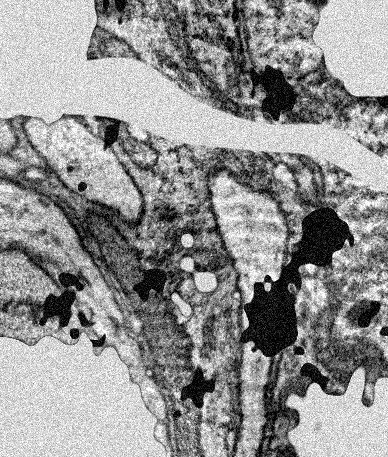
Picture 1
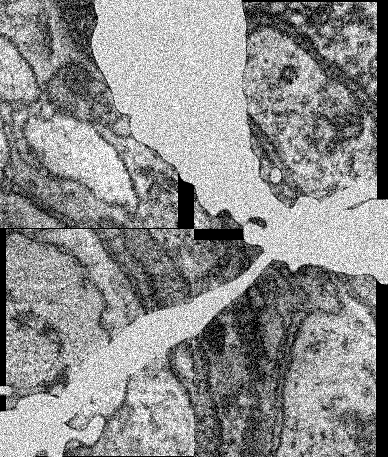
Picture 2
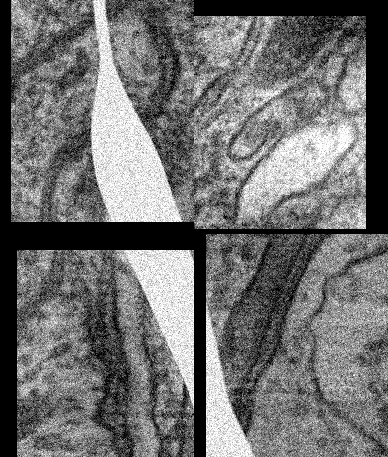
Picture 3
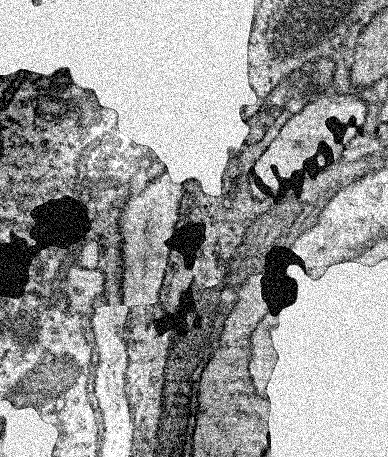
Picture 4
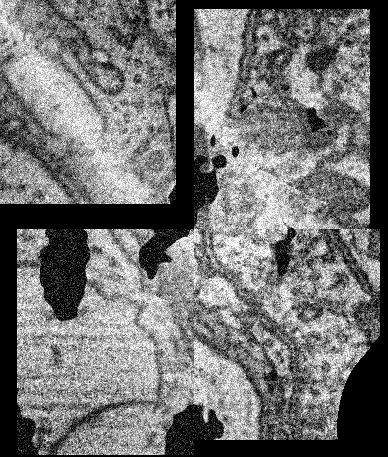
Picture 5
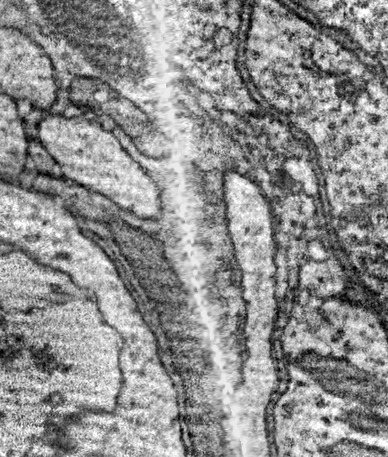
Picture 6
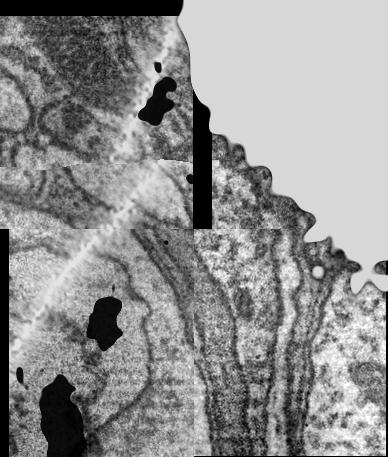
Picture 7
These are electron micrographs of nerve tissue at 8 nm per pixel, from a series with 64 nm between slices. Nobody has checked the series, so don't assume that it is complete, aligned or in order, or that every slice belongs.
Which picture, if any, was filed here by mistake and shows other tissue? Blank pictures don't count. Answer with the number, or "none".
none

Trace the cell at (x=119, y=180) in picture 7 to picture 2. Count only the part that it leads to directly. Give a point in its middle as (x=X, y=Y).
(x=69, y=148)

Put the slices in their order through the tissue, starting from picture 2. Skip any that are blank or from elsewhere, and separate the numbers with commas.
2, 7, 3, 6, 4, 1, 5

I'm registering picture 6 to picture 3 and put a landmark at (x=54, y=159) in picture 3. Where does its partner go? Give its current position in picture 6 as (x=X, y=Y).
(x=311, y=149)

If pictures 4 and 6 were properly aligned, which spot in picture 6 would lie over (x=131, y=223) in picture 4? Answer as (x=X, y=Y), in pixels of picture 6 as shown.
(x=269, y=214)

